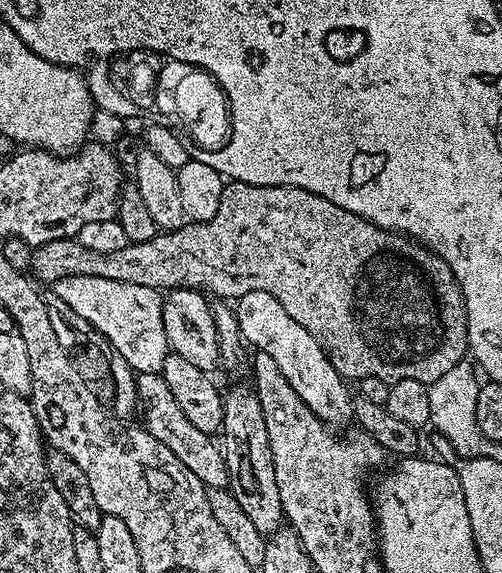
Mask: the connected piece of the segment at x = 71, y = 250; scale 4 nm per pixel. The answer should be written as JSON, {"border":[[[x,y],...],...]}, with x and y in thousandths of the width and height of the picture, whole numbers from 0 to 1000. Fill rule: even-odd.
{"border":[[[464,314],[448,319],[442,332],[442,353],[434,353],[434,373],[418,380],[408,391],[371,387],[349,405],[321,403],[291,422],[273,426],[255,424],[243,436],[227,436],[227,443],[195,443],[195,436],[171,436],[157,417],[137,415],[131,419],[110,419],[78,428],[64,442],[62,480],[74,490],[90,489],[96,499],[110,497],[112,490],[141,482],[185,482],[187,485],[219,485],[259,492],[267,499],[299,499],[313,506],[341,506],[347,503],[388,503],[408,511],[424,510],[430,520],[444,520],[454,527],[468,527],[480,517],[498,513],[506,506],[522,506],[530,513],[546,513],[554,527],[562,527],[570,548],[602,569],[641,604],[649,625],[673,646],[673,653],[693,667],[715,667],[725,660],[757,660],[775,667],[825,660],[825,667],[863,670],[880,660],[912,632],[934,620],[932,613],[932,557],[928,555],[928,534],[920,520],[920,506],[884,452],[869,440],[853,438],[847,428],[827,421],[819,412],[807,412],[795,405],[779,405],[773,398],[757,398],[741,391],[729,380],[713,373],[697,373],[697,366],[681,366],[681,360],[665,360],[649,346],[633,339],[618,339],[618,332],[602,332],[586,325],[514,325],[492,321],[480,314]]]}

